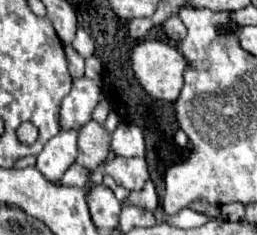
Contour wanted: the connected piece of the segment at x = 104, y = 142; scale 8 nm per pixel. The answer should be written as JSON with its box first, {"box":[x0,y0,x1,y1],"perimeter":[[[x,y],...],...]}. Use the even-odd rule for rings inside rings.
{"box":[76,121,110,171],"perimeter":[[[88,121],[80,129],[76,163],[94,171],[106,159],[108,149],[110,149],[110,133],[96,121]]]}

